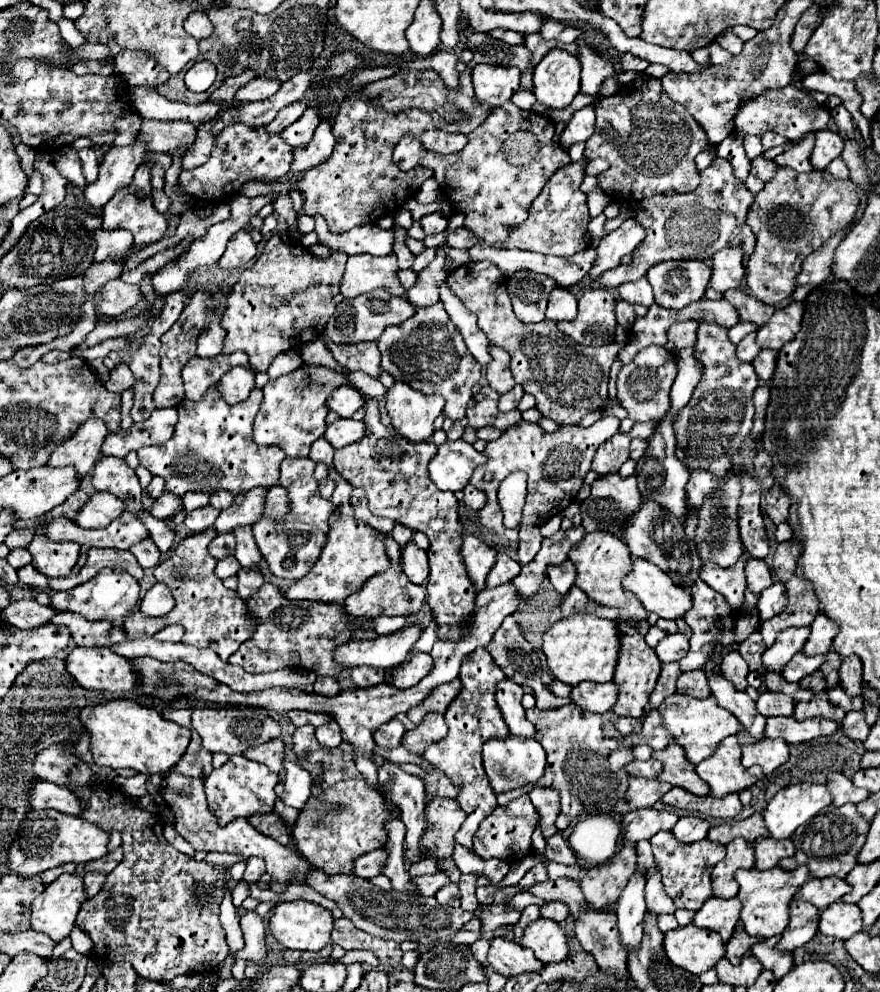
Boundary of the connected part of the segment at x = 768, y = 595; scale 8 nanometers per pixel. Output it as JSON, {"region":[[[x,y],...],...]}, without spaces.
{"region":[[[775,581],[769,589],[761,591],[757,599],[757,617],[761,623],[765,623],[783,609],[785,609],[785,587],[779,581]]]}

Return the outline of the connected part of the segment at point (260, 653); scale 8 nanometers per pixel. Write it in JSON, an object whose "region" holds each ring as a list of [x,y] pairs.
{"region":[[[263,583],[263,587],[247,599],[249,617],[255,623],[255,631],[245,641],[229,663],[243,667],[247,673],[271,673],[285,667],[315,671],[317,675],[337,677],[339,665],[333,661],[333,649],[351,637],[373,639],[375,629],[363,629],[363,617],[345,613],[343,605],[325,605],[321,601],[289,601],[279,587]]]}

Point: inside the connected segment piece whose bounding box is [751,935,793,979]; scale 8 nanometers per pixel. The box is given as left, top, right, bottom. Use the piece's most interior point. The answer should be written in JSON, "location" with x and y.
{"location":[779,962]}

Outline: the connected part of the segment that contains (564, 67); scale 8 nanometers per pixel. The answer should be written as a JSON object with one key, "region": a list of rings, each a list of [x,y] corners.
{"region":[[[549,51],[533,73],[533,93],[551,109],[565,109],[579,93],[581,63],[567,51]]]}

